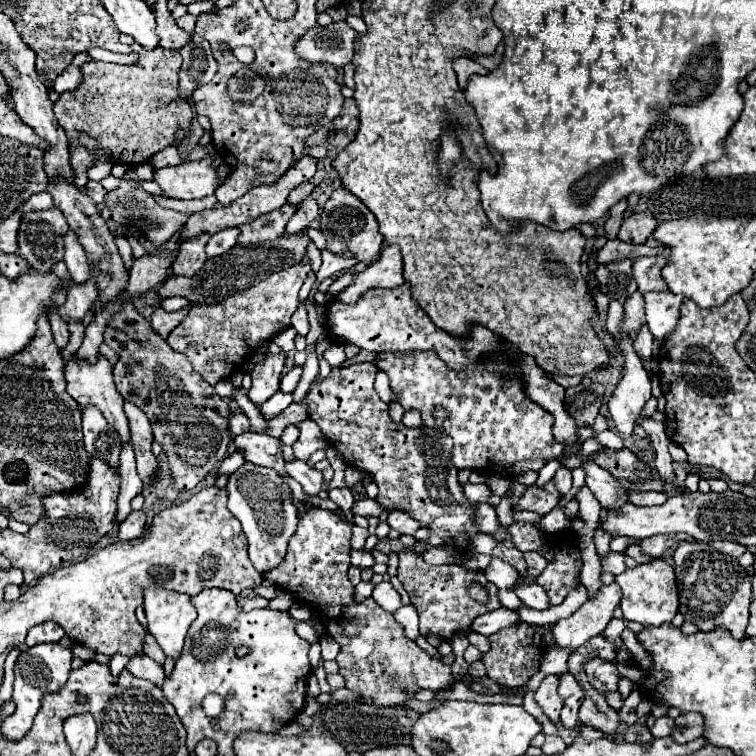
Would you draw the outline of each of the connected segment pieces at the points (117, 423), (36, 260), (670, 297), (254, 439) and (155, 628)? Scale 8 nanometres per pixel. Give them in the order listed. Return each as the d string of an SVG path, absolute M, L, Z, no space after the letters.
M98 353L96 363L88 363L88 361L82 361L76 355L72 355L70 361L64 361L64 377L66 377L66 389L68 389L70 397L74 397L78 405L86 405L86 403L96 405L104 413L106 421L112 423L114 429L120 433L122 443L126 443L130 439L130 433L128 433L128 419L124 415L124 409L122 409L124 407L124 399L114 387L112 365L108 363L108 359L102 353Z
M56 207L48 211L26 213L18 231L18 253L40 273L50 271L50 267L64 257L64 235L68 233L68 223Z
M650 291L644 295L644 299L648 327L656 339L664 341L668 333L676 329L684 295L676 295L672 291Z
M242 433L236 437L236 447L244 451L244 457L262 467L274 469L278 475L284 475L284 459L282 459L282 443L264 433Z
M150 587L144 591L142 607L148 619L148 631L168 657L178 659L188 627L196 619L196 609L190 603L190 597L160 587Z

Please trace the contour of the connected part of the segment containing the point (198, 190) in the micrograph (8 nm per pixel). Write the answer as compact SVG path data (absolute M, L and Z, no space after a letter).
M210 155L202 161L188 161L178 167L158 169L154 181L164 189L168 197L174 199L202 199L214 195L220 187L220 177L216 167L212 167Z

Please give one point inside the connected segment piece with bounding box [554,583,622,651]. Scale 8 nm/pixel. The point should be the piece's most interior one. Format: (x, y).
(590, 620)

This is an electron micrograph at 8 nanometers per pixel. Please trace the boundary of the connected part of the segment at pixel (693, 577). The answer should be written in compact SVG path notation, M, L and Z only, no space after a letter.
M680 543L674 551L676 579L680 593L680 613L686 621L698 625L700 631L712 631L716 627L728 629L736 639L746 637L748 607L752 601L752 585L748 571L732 557L714 551L708 543Z

